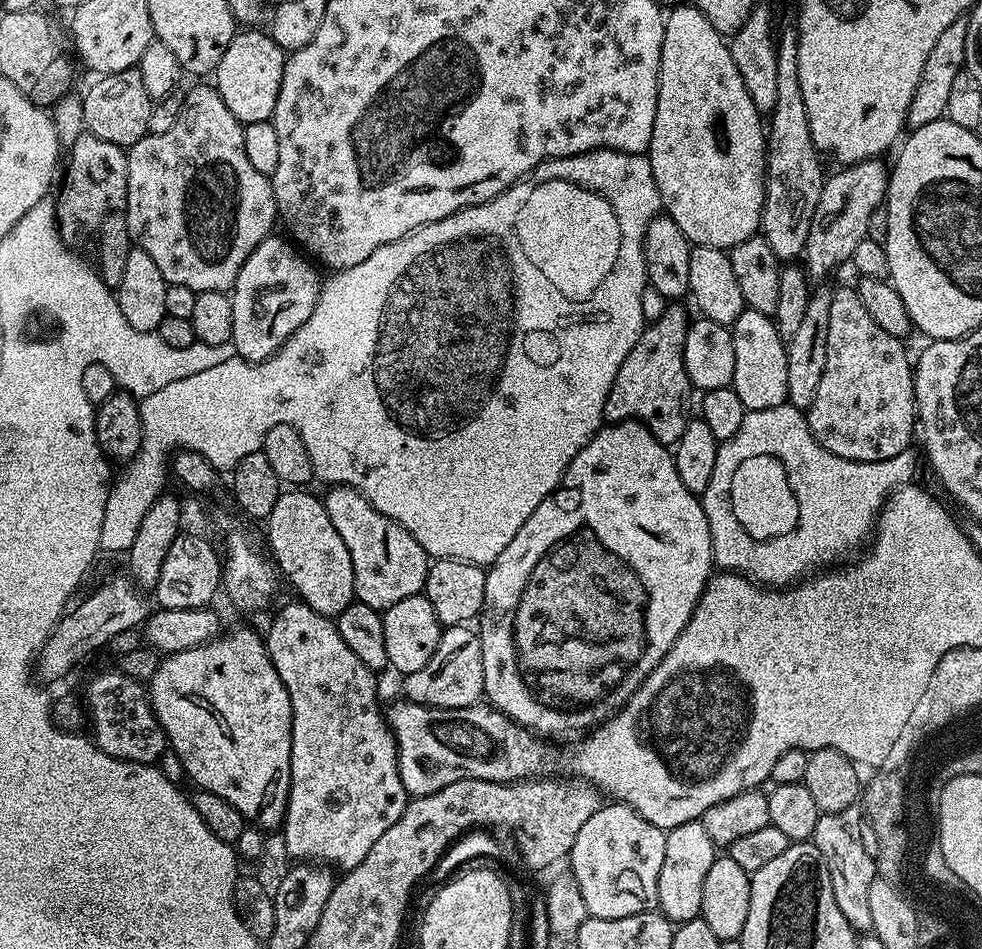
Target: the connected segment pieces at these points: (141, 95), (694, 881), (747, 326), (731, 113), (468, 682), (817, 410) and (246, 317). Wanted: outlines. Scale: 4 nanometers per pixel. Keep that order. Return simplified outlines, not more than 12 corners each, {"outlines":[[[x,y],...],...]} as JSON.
{"outlines":[[[139,67],[82,96],[85,129],[127,150],[149,135]],[[699,820],[667,829],[659,911],[697,919],[718,849]],[[745,307],[731,324],[731,388],[750,412],[782,406],[787,343]],[[667,13],[646,153],[695,246],[761,231],[768,138],[729,41]],[[440,634],[434,658],[404,676],[413,704],[469,708],[484,696],[480,634]],[[855,287],[830,302],[806,410],[830,454],[894,458],[918,432],[914,364]],[[291,239],[258,242],[230,289],[252,364],[314,314],[322,276]]]}

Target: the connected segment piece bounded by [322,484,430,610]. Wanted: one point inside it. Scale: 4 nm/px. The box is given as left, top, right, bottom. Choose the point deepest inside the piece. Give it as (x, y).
(389, 565)

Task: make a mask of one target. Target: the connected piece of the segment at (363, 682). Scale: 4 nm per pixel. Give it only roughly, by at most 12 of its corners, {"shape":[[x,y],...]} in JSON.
{"shape":[[336,621],[266,631],[290,694],[282,833],[296,862],[358,866],[402,818],[377,673]]}

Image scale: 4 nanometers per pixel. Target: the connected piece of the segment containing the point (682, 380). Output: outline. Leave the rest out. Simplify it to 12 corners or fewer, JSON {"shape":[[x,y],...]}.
{"shape":[[670,306],[626,354],[605,421],[676,445],[694,392],[690,316]]}

